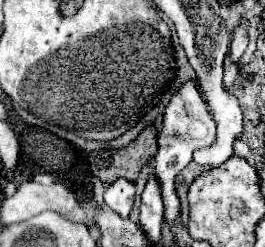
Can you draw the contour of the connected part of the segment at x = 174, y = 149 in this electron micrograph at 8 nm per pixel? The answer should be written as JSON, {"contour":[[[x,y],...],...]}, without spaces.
{"contour":[[[186,80],[164,110],[162,132],[158,134],[158,152],[154,156],[154,174],[158,176],[164,194],[164,220],[172,228],[178,216],[178,196],[174,190],[174,178],[182,168],[186,168],[192,162],[192,152],[208,146],[208,142],[212,142],[214,136],[216,136],[216,126],[208,118],[208,110],[204,110],[204,100],[200,98],[200,92],[196,90],[194,82]]]}

